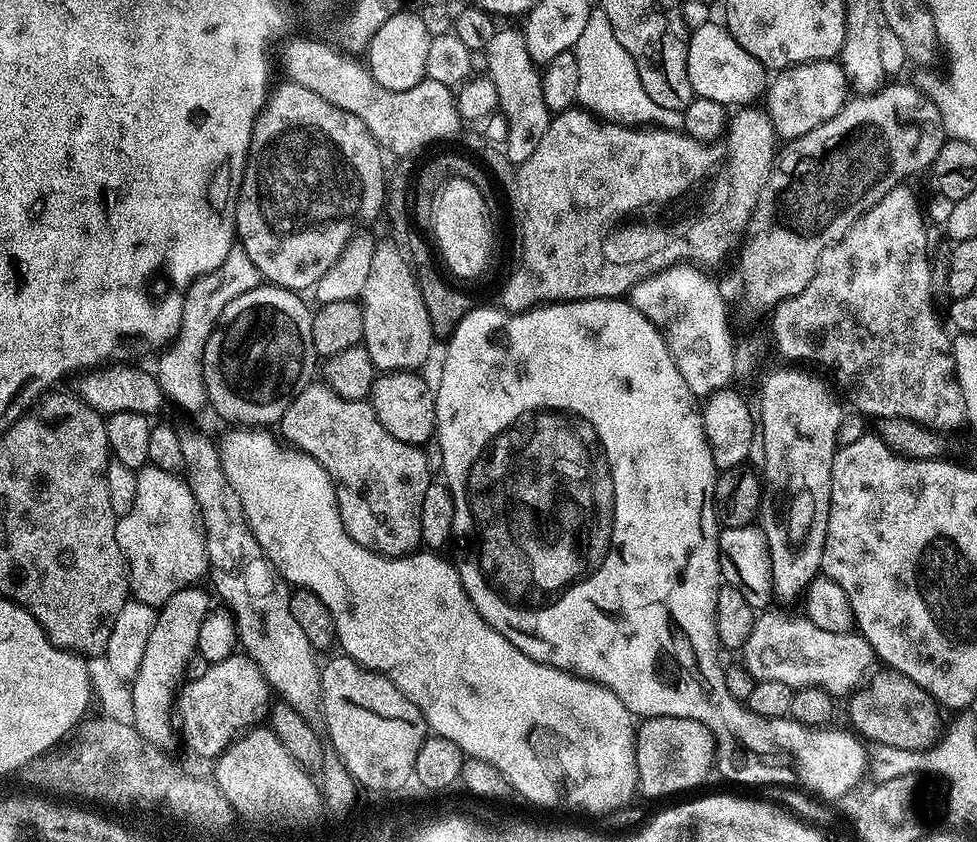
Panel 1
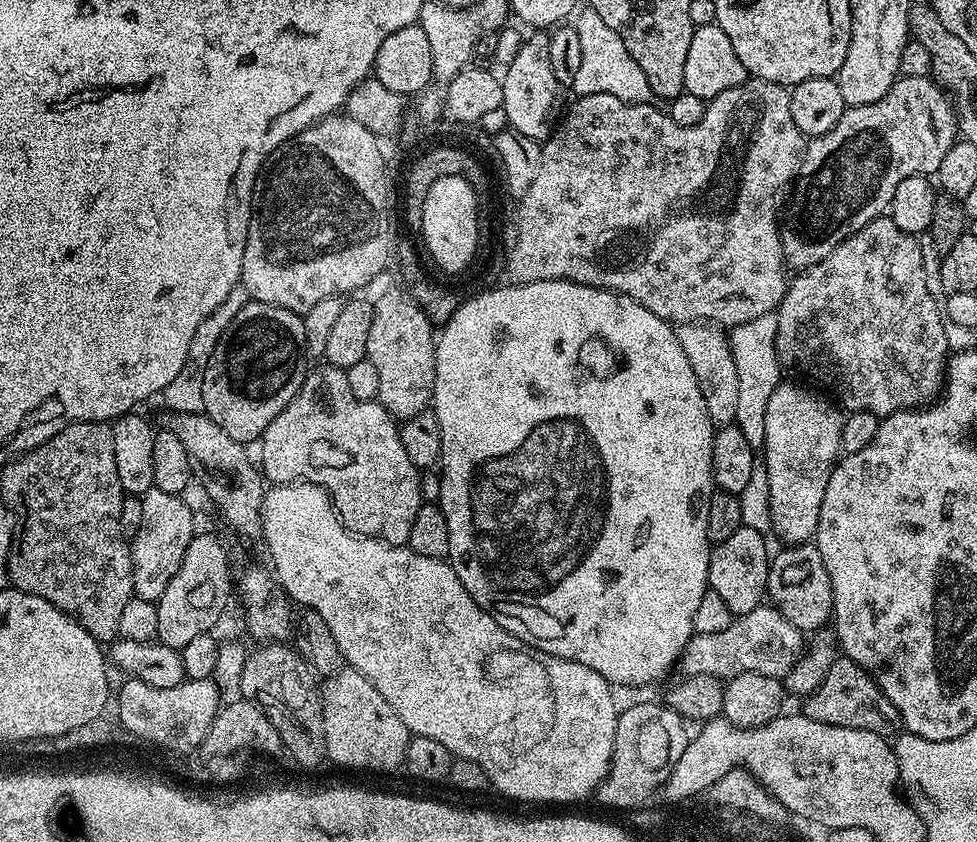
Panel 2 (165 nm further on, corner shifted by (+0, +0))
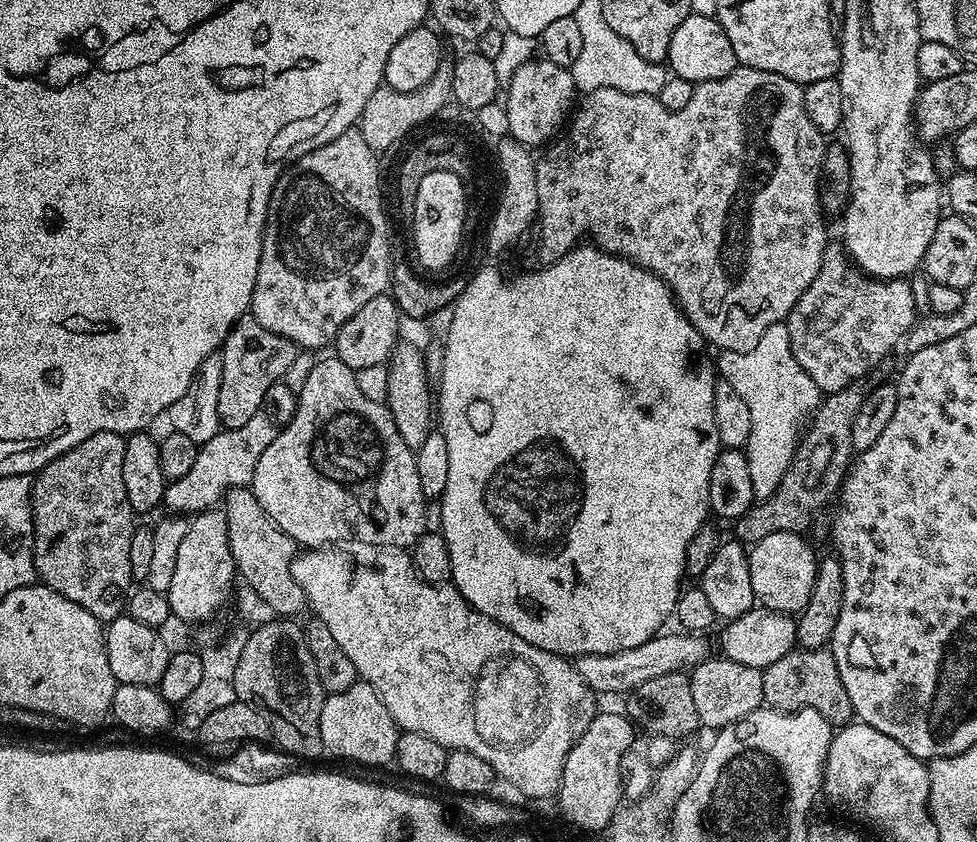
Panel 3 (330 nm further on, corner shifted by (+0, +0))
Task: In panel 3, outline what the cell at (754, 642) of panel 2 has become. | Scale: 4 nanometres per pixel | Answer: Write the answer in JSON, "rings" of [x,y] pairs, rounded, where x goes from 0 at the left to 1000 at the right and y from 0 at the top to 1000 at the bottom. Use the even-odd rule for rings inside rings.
{"rings":[[[691,748],[685,755],[672,753],[667,759],[657,762],[657,767],[649,767],[645,772],[637,772],[628,777],[600,777],[591,779],[588,792],[591,800],[600,810],[607,823],[636,822],[642,824],[649,821],[657,810],[665,810],[665,805],[673,805],[673,800],[683,798],[699,798],[712,793],[726,783],[725,755],[715,751]]]}

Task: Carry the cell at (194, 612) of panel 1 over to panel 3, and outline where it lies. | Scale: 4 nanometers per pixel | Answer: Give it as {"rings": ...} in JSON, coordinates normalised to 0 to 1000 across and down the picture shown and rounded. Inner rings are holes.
{"rings":[[[224,602],[200,609],[192,618],[190,639],[186,639],[178,672],[178,686],[174,686],[170,704],[177,733],[192,741],[205,741],[215,735],[228,720],[237,698],[237,688],[241,690],[243,684],[240,658],[235,658],[231,610]]]}

